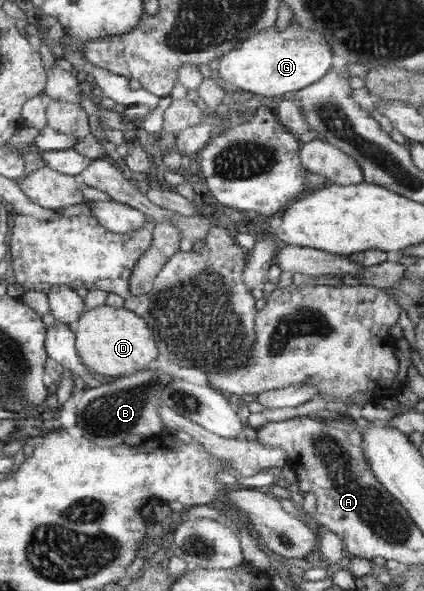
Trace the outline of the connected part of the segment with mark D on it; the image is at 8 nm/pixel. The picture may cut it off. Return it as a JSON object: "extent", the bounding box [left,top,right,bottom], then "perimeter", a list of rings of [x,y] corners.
{"extent":[71,304,160,380],"perimeter":[[[106,304],[88,310],[71,329],[76,333],[77,349],[84,364],[102,380],[139,373],[160,356],[155,332],[143,317],[126,308],[112,308]]]}

